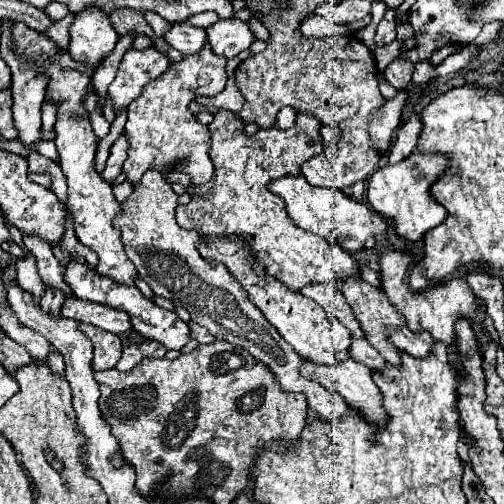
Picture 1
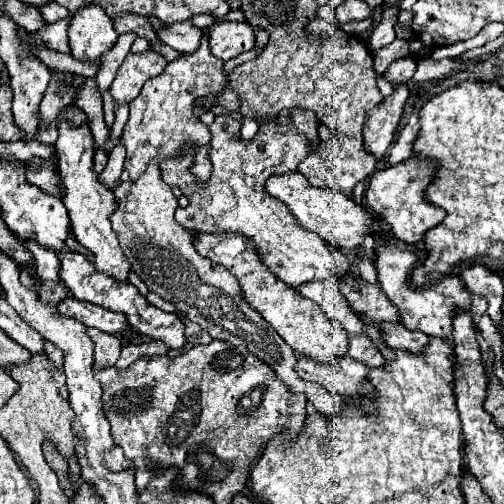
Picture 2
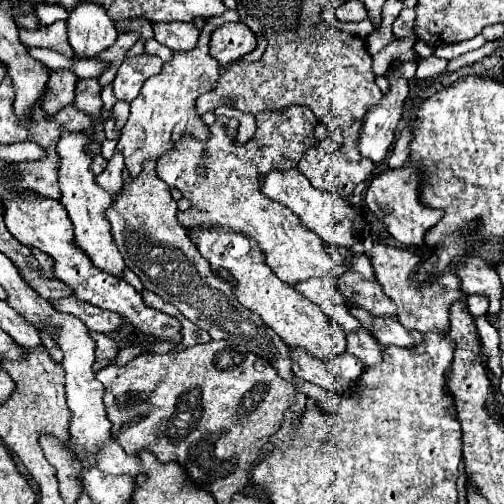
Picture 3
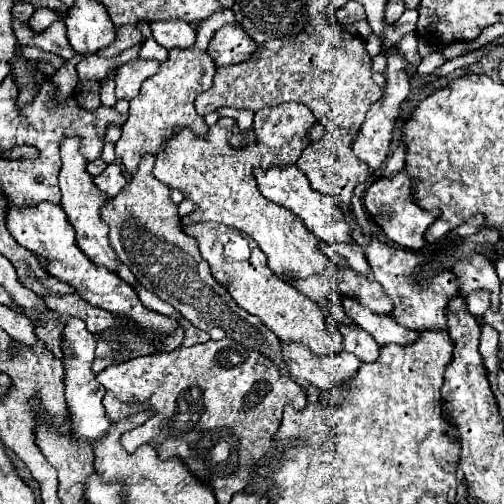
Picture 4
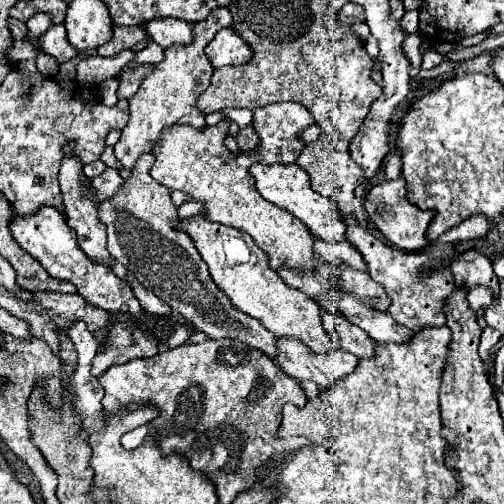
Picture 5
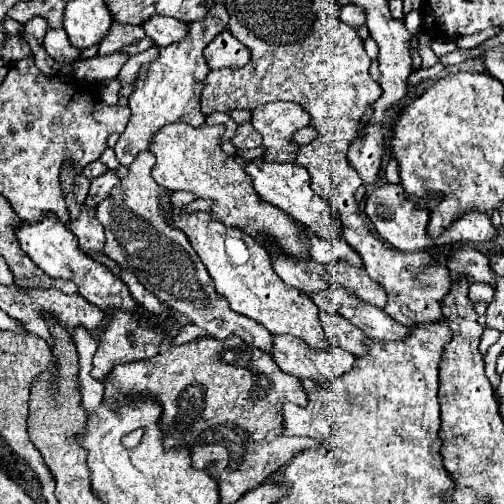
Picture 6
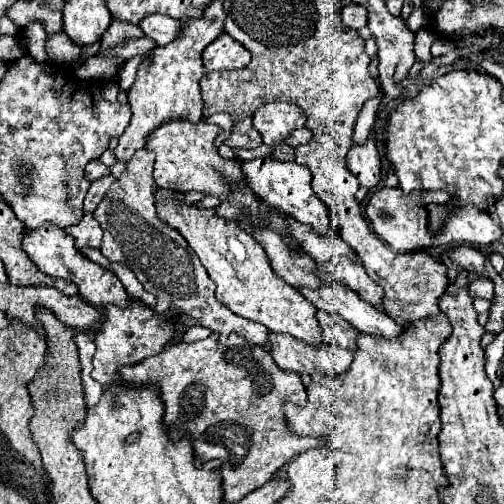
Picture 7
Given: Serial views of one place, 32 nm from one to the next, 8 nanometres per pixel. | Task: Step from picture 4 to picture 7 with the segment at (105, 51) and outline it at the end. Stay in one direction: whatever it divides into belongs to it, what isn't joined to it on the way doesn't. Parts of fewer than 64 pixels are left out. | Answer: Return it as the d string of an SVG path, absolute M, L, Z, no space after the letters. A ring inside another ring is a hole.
M112 20L108 30L102 36L102 48L100 50L114 48L118 42L128 40L128 38L138 38L138 36L144 36L144 32L136 24L124 24L122 20Z

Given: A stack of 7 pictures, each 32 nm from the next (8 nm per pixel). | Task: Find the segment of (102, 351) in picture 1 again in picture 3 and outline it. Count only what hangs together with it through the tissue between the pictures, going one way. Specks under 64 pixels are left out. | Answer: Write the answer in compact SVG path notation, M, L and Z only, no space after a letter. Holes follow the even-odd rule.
M90 332L90 334L96 342L96 360L112 360L114 362L118 356L118 344L100 332Z

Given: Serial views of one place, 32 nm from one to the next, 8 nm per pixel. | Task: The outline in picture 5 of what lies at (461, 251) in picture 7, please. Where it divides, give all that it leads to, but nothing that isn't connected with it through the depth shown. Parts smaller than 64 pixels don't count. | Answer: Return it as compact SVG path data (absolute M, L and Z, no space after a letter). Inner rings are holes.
M464 250L450 262L450 272L456 276L456 284L466 284L468 288L476 284L484 284L494 290L494 298L498 294L498 278L492 270L492 262L480 254L478 250Z

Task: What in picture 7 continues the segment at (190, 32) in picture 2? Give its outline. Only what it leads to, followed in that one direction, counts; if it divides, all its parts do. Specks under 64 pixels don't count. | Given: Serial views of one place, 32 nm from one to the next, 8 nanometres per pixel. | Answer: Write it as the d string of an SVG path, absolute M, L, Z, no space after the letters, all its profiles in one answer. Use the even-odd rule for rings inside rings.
M152 14L152 16L144 18L144 20L140 20L138 26L158 46L164 46L164 44L172 42L180 34L180 22L170 18L170 16L162 16L162 14Z

